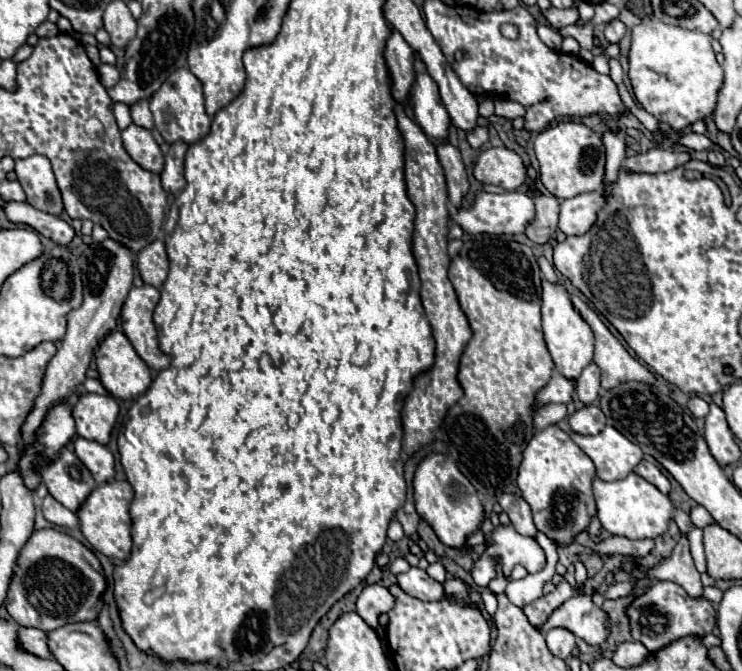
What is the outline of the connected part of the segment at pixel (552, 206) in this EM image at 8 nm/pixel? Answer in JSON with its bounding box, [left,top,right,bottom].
[525,195,559,245]

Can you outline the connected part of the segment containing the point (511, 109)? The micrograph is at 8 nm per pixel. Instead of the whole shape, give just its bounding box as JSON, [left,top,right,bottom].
[495,99,523,121]

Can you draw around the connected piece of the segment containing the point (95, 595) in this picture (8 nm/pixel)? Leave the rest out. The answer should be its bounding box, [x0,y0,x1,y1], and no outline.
[5,529,105,631]

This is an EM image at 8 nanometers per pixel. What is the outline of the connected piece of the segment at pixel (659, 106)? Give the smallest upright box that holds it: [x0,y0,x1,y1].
[629,19,723,129]

